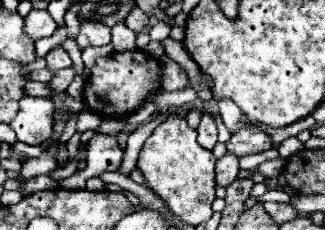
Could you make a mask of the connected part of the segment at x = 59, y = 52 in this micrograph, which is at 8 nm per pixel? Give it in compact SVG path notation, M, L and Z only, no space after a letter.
M62 45L54 47L46 55L46 61L48 61L48 69L52 69L52 71L58 71L58 69L64 69L64 67L70 67L72 65L72 59L70 59L68 51Z

